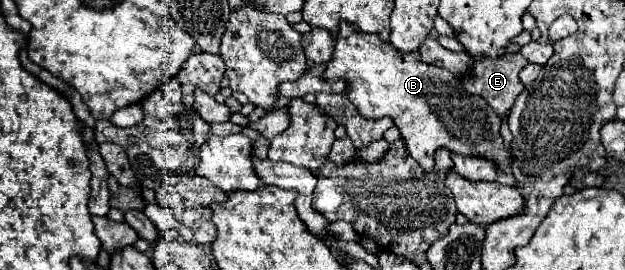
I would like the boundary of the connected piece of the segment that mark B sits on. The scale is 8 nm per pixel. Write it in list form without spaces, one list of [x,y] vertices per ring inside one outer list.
[[[340,22],[324,78],[344,80],[348,84],[348,100],[364,118],[376,120],[390,116],[400,128],[410,156],[420,162],[422,168],[430,170],[434,166],[434,150],[444,146],[456,154],[484,156],[508,172],[510,150],[504,148],[498,134],[502,124],[498,114],[480,96],[468,94],[448,70],[420,62],[420,52],[404,54],[390,42],[380,40],[378,34],[364,34],[350,22]]]

